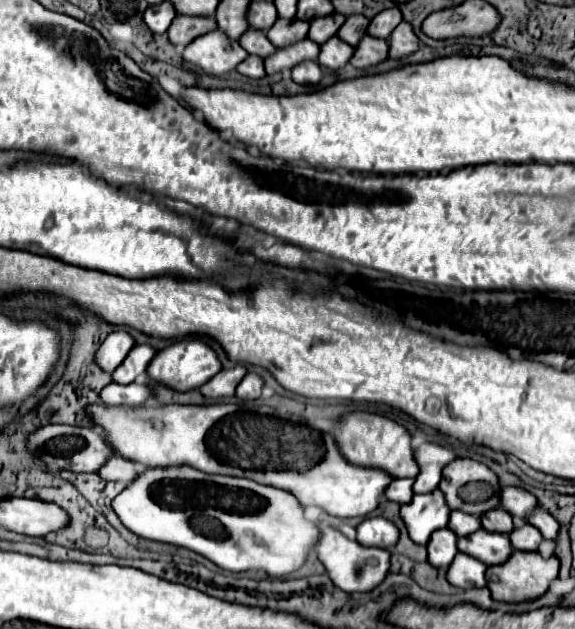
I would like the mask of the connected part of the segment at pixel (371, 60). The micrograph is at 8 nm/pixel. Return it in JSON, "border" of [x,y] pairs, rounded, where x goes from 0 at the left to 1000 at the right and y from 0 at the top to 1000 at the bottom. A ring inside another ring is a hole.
{"border":[[[635,54],[635,60],[628,60],[628,67],[621,70],[607,102],[614,102],[617,108],[638,108],[638,105],[649,105],[663,95],[673,92],[673,79],[677,79],[677,70],[673,64],[663,64],[663,60],[649,60],[642,54]]]}

